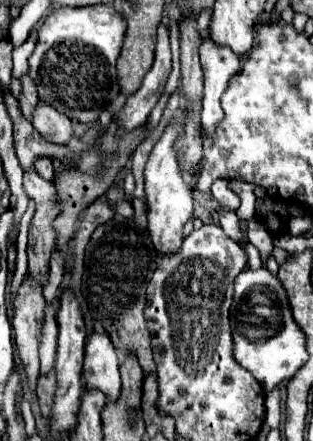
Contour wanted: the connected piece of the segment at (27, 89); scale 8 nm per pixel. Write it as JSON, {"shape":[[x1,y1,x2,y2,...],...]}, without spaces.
{"shape":[[29,74,21,76,19,82,21,82,21,96,19,96,21,112,25,114,25,118,31,118,33,106,37,104,37,88,33,86,33,80,29,78]]}

